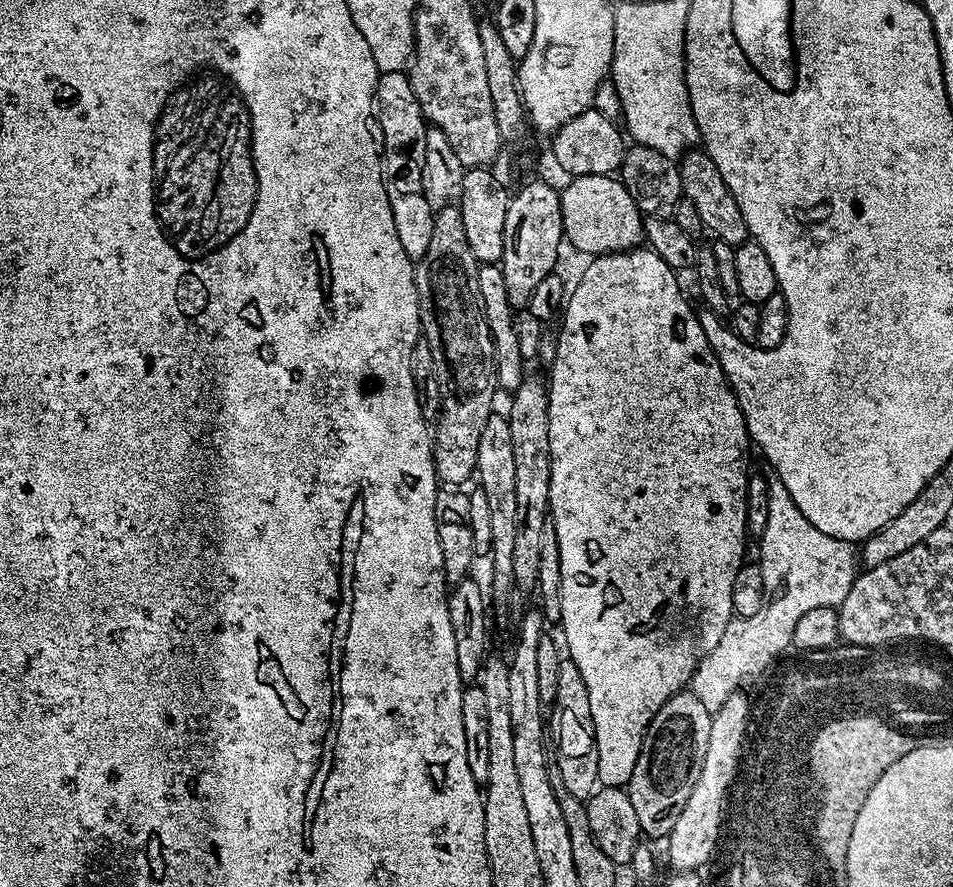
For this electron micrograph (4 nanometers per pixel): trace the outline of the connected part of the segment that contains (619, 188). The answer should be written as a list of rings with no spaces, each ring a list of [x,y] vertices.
[[[615,175],[610,176],[578,176],[567,181],[569,184],[560,192],[562,206],[562,222],[567,243],[573,244],[580,252],[589,252],[589,257],[604,256],[608,252],[627,252],[644,240],[644,216],[638,210],[634,198],[620,183]]]

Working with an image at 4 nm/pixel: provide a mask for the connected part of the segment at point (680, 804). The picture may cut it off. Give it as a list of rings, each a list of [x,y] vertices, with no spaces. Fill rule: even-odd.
[[[692,691],[674,693],[654,714],[644,735],[638,762],[634,762],[634,774],[630,774],[626,791],[634,810],[638,813],[638,826],[645,837],[666,838],[678,822],[706,759],[706,745],[710,742],[712,713],[698,702]]]

